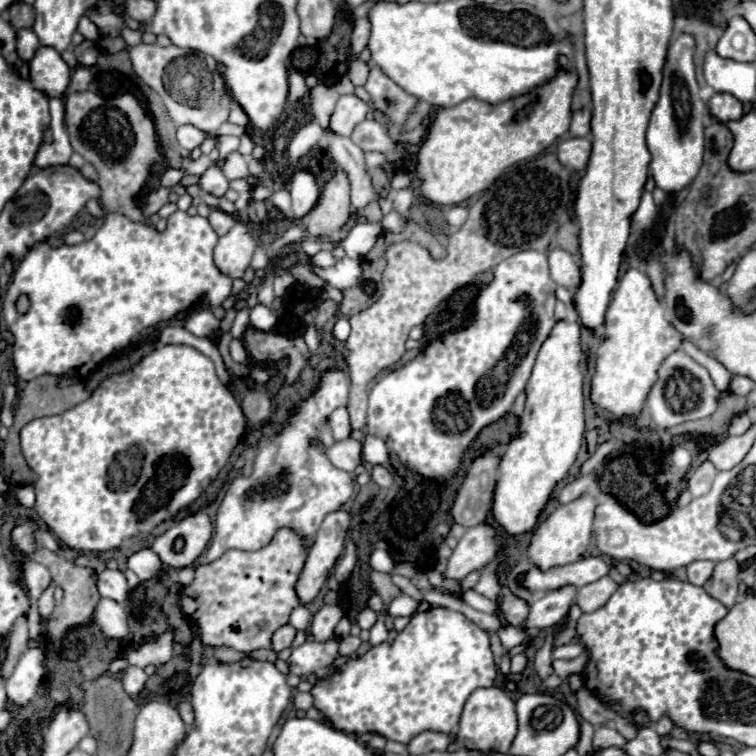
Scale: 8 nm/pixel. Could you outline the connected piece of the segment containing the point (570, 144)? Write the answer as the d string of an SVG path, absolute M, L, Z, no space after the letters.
M565 136L557 144L557 158L563 166L573 168L577 172L585 170L585 164L591 154L591 140L589 138L575 138L575 136Z

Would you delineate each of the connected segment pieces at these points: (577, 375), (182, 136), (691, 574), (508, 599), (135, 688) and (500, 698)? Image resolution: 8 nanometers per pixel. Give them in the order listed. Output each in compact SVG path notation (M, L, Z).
M557 322L549 338L539 350L533 374L527 384L527 404L525 412L521 416L519 432L517 436L509 442L507 452L503 454L503 460L499 464L499 480L495 486L495 498L493 498L493 520L509 534L509 536L519 536L525 532L531 532L537 522L541 510L549 504L555 486L567 476L569 468L573 466L579 448L581 448L581 438L583 438L583 428L585 428L585 418L583 418L583 370L581 370L581 346L579 346L579 334L581 326L579 324L569 324L569 322Z
M181 126L177 130L177 142L181 148L197 148L201 142L205 140L205 134L197 128L189 128L189 126Z
M695 560L687 566L687 580L695 586L703 586L709 580L713 568L715 568L715 562L711 560Z
M505 590L505 596L499 604L499 614L505 618L505 622L519 628L521 620L525 620L525 612L529 612L529 606L519 598L509 596L509 590Z
M129 666L123 674L121 674L121 682L123 682L123 688L129 696L137 696L141 694L145 682L147 682L147 674L143 672L143 668L137 668L137 666Z
M491 686L491 688L477 688L465 702L459 732L459 742L465 744L465 748L481 748L481 752L507 752L517 732L517 716L515 716L515 702L505 694L503 688Z

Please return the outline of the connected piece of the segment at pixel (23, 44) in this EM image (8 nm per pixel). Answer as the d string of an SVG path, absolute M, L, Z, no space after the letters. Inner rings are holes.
M27 28L17 30L17 52L23 60L29 62L35 56L37 48L39 48L39 40L33 30L27 30Z

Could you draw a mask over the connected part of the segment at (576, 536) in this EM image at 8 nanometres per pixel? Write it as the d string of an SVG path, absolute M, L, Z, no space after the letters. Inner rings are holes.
M589 492L581 494L579 498L575 498L569 504L557 506L557 510L545 522L541 522L537 526L537 530L533 532L533 538L529 544L531 562L535 562L539 568L551 568L557 564L563 566L563 564L577 562L589 548L595 508L597 508L597 498L591 496Z

